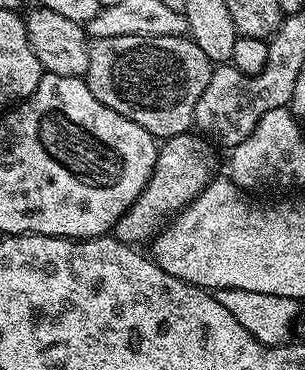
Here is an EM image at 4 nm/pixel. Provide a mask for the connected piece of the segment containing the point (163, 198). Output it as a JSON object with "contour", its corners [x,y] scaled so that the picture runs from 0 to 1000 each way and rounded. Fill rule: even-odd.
{"contour":[[[643,357],[548,370],[515,403],[505,459],[452,535],[380,603],[374,635],[384,649],[436,665],[495,651],[515,627],[593,565],[705,484],[708,416],[695,384]]]}

